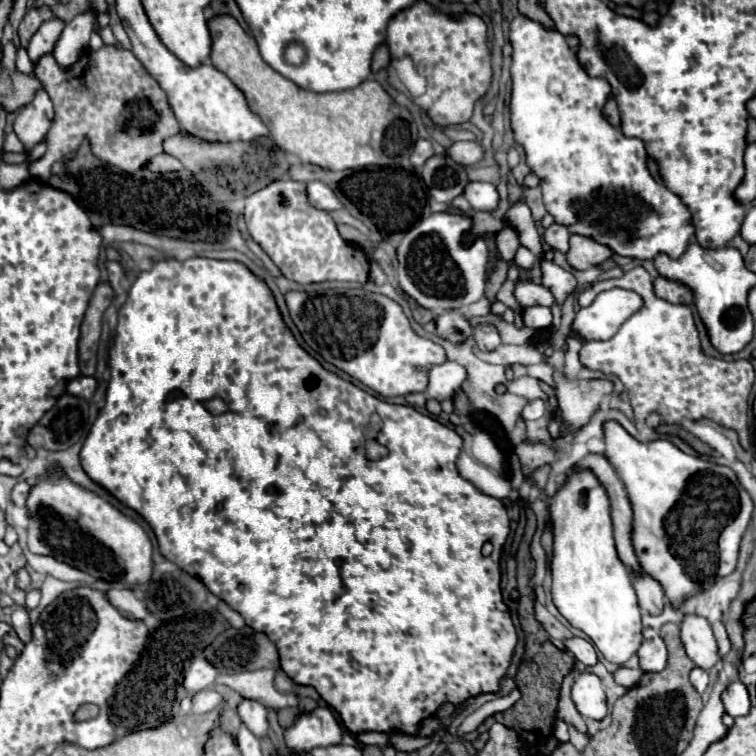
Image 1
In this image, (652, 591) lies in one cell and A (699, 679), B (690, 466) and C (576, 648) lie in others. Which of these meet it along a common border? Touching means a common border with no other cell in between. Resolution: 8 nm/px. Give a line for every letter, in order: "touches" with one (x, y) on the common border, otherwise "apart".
A: apart
B: touches (657, 581)
C: apart

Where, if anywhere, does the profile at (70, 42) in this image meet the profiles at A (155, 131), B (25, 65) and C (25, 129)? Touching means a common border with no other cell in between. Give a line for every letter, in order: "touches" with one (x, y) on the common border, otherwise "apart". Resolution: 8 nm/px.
A: touches (71, 64)
B: apart
C: apart

